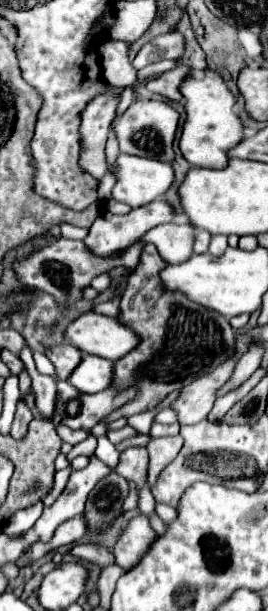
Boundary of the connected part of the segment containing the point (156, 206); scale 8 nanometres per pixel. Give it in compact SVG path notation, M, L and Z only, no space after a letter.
M154 200L150 204L144 204L136 210L130 210L128 214L124 216L116 216L116 214L110 214L110 212L102 212L94 224L90 226L90 232L88 236L84 238L84 244L86 248L94 254L94 256L100 256L100 258L108 258L108 256L114 256L114 254L120 254L124 250L128 250L130 246L138 244L144 234L148 230L152 230L154 226L158 224L164 224L164 222L170 222L172 220L172 208L166 204L166 200Z

